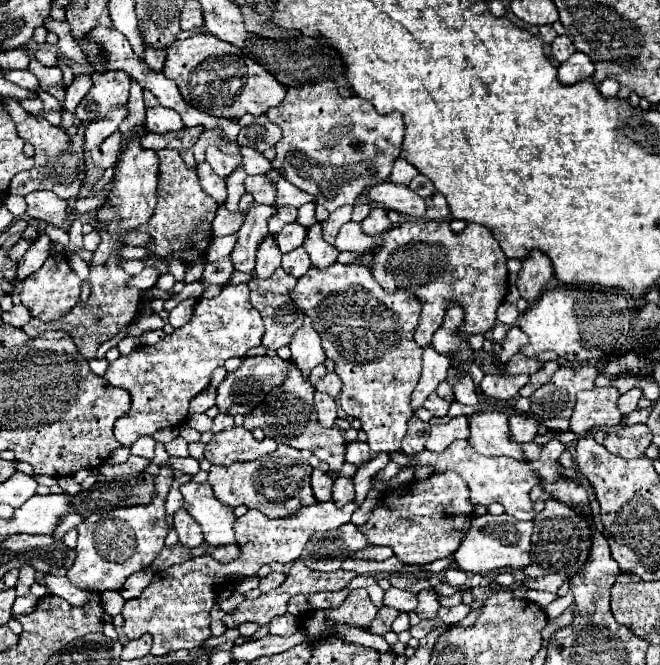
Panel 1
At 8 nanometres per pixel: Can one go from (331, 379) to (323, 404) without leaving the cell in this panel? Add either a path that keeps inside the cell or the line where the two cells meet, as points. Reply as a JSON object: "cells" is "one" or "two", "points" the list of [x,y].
{"cells":"two","points":[[317,391],[323,392],[324,394],[328,394],[328,396],[331,396],[335,401],[338,401]]}

